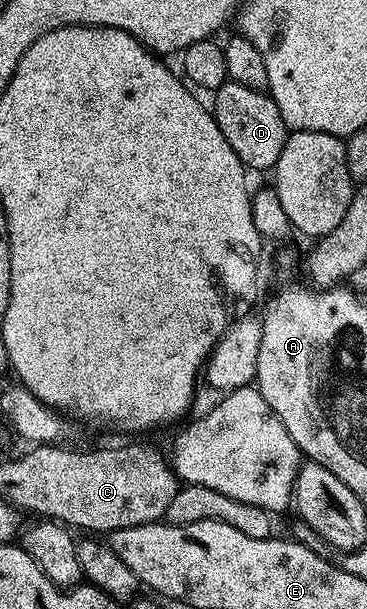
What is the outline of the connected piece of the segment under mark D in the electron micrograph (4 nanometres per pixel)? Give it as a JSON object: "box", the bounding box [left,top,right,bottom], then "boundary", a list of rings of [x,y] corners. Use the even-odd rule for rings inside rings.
{"box":[212,79,288,169],"boundary":[[[227,79],[213,93],[212,100],[214,120],[220,126],[220,134],[228,138],[228,146],[236,150],[236,158],[240,158],[243,166],[247,169],[273,169],[284,150],[288,135],[284,118],[280,118],[280,106],[276,106],[274,99],[266,92],[248,90],[248,86],[240,86],[240,82]]]}

